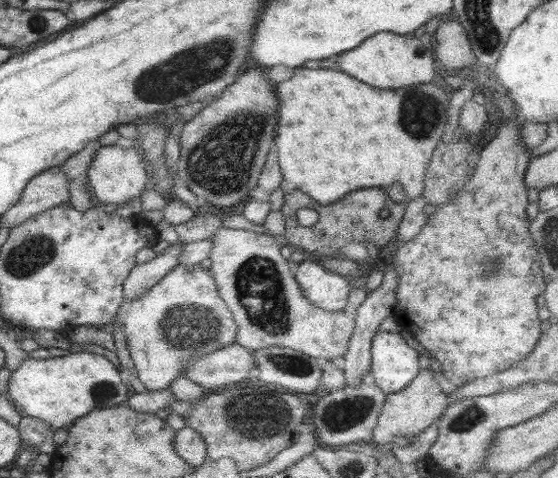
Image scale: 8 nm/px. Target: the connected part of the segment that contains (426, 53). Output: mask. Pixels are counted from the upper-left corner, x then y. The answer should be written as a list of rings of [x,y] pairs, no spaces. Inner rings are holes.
[[[376,33],[355,49],[337,54],[337,69],[377,89],[399,89],[432,82],[439,67],[434,58],[433,41],[413,34]]]

